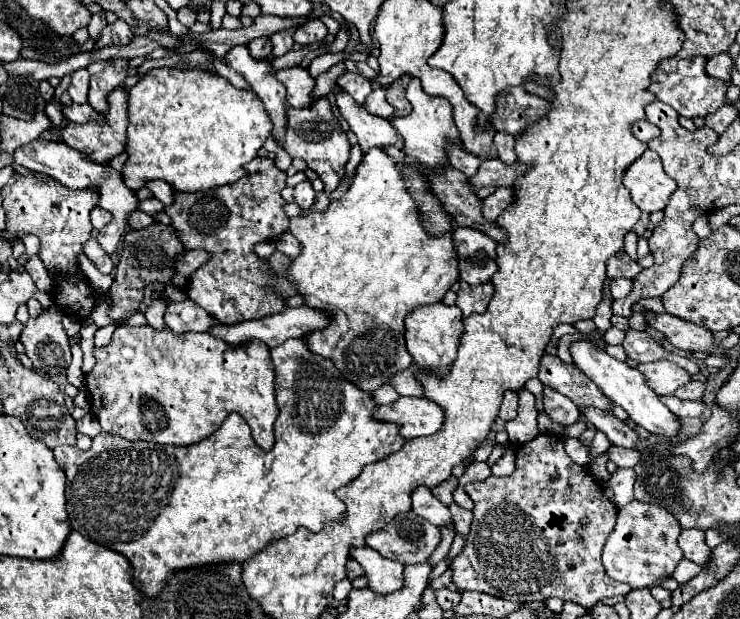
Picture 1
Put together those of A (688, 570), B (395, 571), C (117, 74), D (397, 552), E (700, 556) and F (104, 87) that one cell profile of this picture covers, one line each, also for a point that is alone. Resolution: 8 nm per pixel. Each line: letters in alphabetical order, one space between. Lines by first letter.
A
B
C F
D
E

